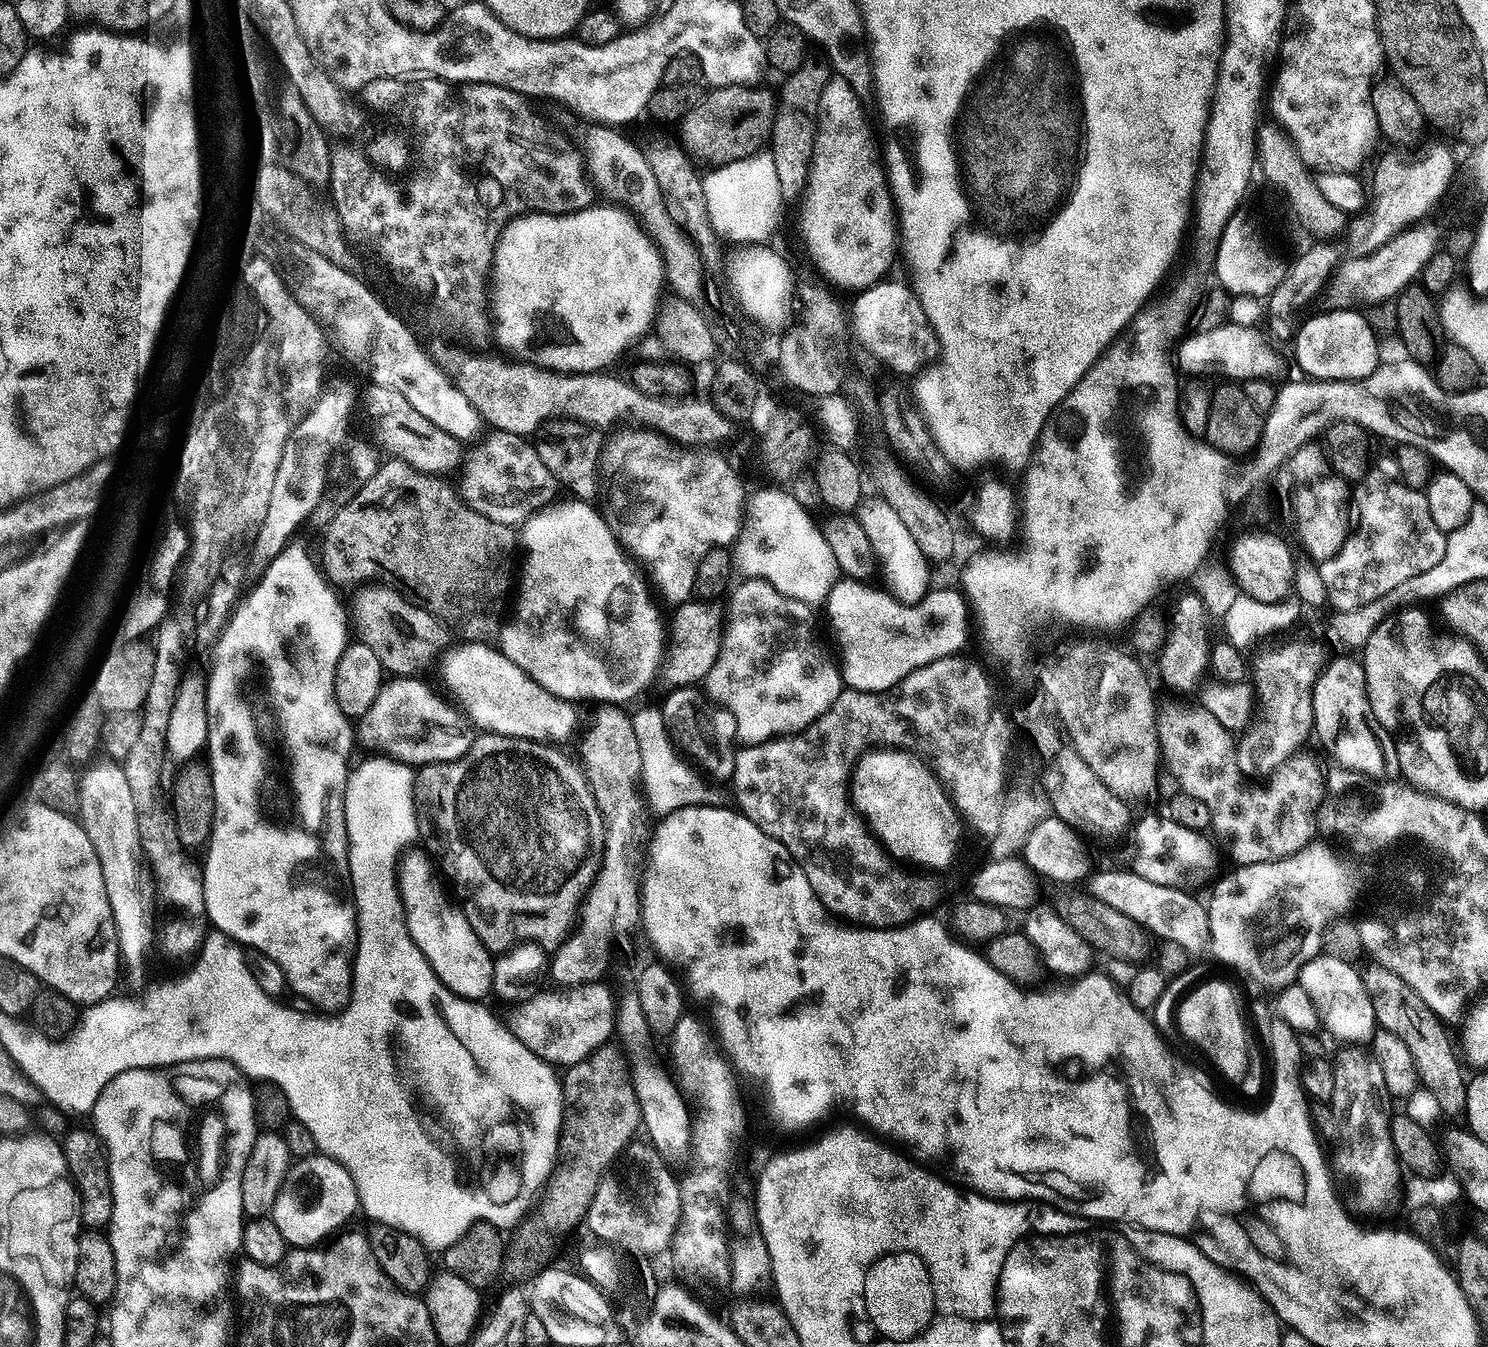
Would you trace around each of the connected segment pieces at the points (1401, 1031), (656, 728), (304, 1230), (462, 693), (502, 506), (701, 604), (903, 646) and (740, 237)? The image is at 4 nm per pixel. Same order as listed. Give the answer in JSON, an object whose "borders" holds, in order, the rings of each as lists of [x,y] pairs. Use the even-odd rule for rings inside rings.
{"borders":[[[[1376,970],[1372,977],[1367,977],[1366,983],[1367,987],[1375,993],[1373,999],[1373,1010],[1376,1012],[1375,1023],[1385,1032],[1398,1034],[1398,1038],[1406,1042],[1414,1061],[1419,1083],[1432,1091],[1441,1113],[1445,1117],[1463,1117],[1466,1110],[1468,1080],[1463,1070],[1460,1069],[1461,1057],[1457,1049],[1456,1052],[1452,1049],[1452,1040],[1448,1037],[1447,1030],[1444,1029],[1447,1027],[1432,1012],[1430,1006],[1406,982],[1402,982],[1394,974]]],[[[644,708],[634,712],[632,724],[635,726],[637,745],[642,747],[643,753],[640,788],[647,807],[651,811],[653,809],[655,815],[668,815],[676,809],[688,808],[690,805],[711,804],[712,807],[719,807],[723,803],[721,792],[716,788],[708,788],[703,775],[679,753],[671,740],[667,719],[658,708]]],[[[312,1155],[307,1158],[306,1165],[308,1169],[301,1180],[289,1178],[284,1181],[270,1213],[288,1246],[310,1246],[325,1241],[339,1233],[347,1225],[344,1223],[360,1208],[354,1178],[332,1156]]],[[[488,642],[459,643],[453,643],[439,657],[438,667],[448,687],[447,695],[477,729],[480,727],[485,733],[496,732],[499,736],[516,736],[520,740],[533,742],[564,740],[571,734],[576,716],[568,712],[569,705],[538,686],[538,682],[514,666],[514,662],[510,662],[499,647]]],[[[496,430],[491,434],[493,436],[486,437],[477,448],[469,452],[467,449],[458,472],[458,492],[468,507],[478,510],[486,518],[520,526],[533,512],[549,507],[557,499],[558,485],[550,470],[546,470],[542,458],[538,458],[535,443],[509,432]]],[[[692,598],[673,611],[676,613],[672,616],[672,625],[669,623],[666,628],[666,655],[662,660],[662,676],[664,672],[665,678],[674,684],[672,686],[695,685],[697,682],[703,681],[710,666],[714,666],[714,658],[718,656],[722,635],[722,612],[721,609],[716,609],[716,606],[715,603]]],[[[849,578],[839,579],[828,593],[825,606],[828,620],[838,638],[842,658],[841,681],[849,688],[868,692],[885,692],[914,669],[937,661],[938,658],[961,653],[968,638],[970,606],[967,597],[957,588],[932,588],[916,604],[904,604],[885,589]]],[[[761,150],[748,156],[746,160],[724,164],[707,171],[703,175],[702,184],[710,224],[719,237],[728,238],[734,241],[734,244],[767,243],[772,238],[770,236],[778,226],[780,208],[783,208],[784,201],[780,195],[776,164],[770,150]]]]}

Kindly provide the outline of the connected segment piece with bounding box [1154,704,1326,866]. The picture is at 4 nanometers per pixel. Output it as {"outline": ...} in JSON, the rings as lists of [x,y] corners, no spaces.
{"outline":[[[1168,704],[1155,713],[1154,729],[1156,741],[1160,743],[1160,758],[1163,767],[1168,767],[1170,775],[1176,779],[1179,791],[1199,798],[1206,805],[1211,831],[1216,831],[1215,839],[1228,847],[1228,852],[1237,865],[1265,864],[1281,860],[1302,849],[1314,836],[1318,828],[1318,813],[1326,799],[1324,780],[1313,774],[1298,777],[1272,777],[1265,779],[1264,786],[1246,784],[1244,774],[1238,768],[1240,753],[1232,750],[1230,734],[1225,721],[1220,720],[1206,706],[1196,704]]]}

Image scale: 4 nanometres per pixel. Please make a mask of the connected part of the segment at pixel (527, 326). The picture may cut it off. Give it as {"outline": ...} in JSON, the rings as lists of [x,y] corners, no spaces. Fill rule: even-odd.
{"outline":[[[555,210],[532,211],[527,214],[521,214],[508,221],[508,225],[500,233],[499,240],[495,241],[495,256],[492,260],[491,275],[490,275],[490,291],[492,290],[492,316],[496,319],[496,340],[508,352],[513,352],[516,356],[521,356],[521,361],[535,364],[538,368],[546,368],[553,372],[561,374],[596,374],[604,368],[607,364],[612,364],[628,347],[632,344],[632,339],[635,336],[640,336],[644,331],[653,327],[658,311],[658,305],[661,303],[662,295],[660,296],[660,287],[665,287],[666,277],[664,274],[664,266],[660,262],[660,253],[656,251],[655,244],[644,235],[641,225],[637,223],[631,215],[625,214],[620,210],[608,210],[612,212],[592,212],[593,210],[569,210],[567,212],[557,212]]]}

